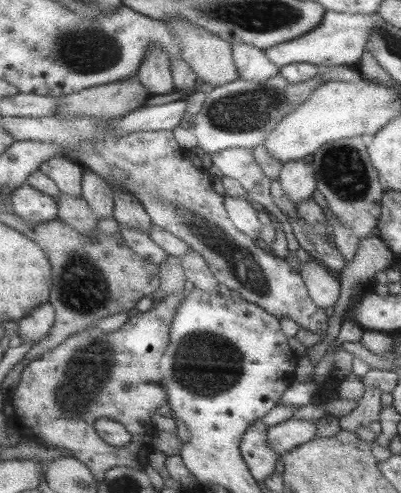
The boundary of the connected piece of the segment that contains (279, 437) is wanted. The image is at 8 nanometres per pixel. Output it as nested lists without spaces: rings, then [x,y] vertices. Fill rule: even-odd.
[[[289,418],[267,427],[269,444],[276,453],[282,455],[285,451],[297,445],[316,442],[316,421]]]

